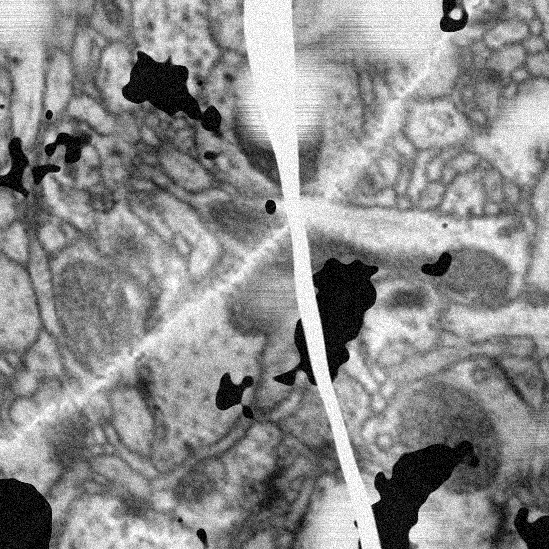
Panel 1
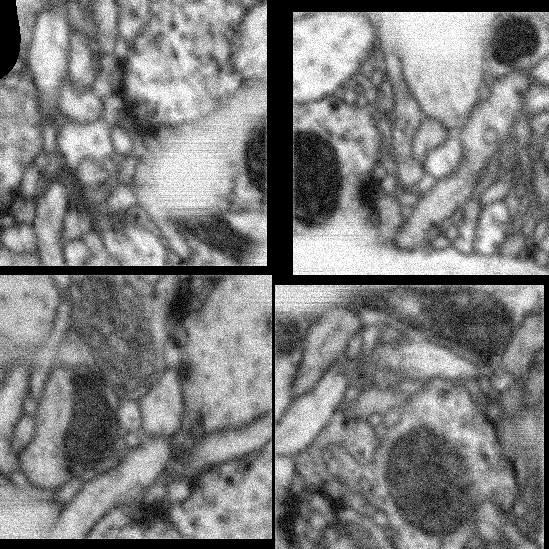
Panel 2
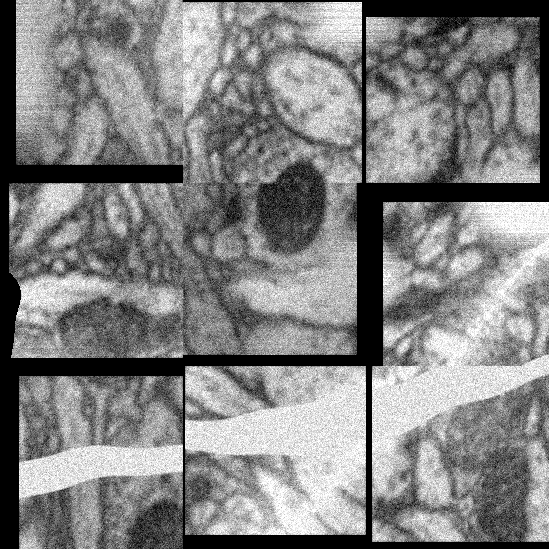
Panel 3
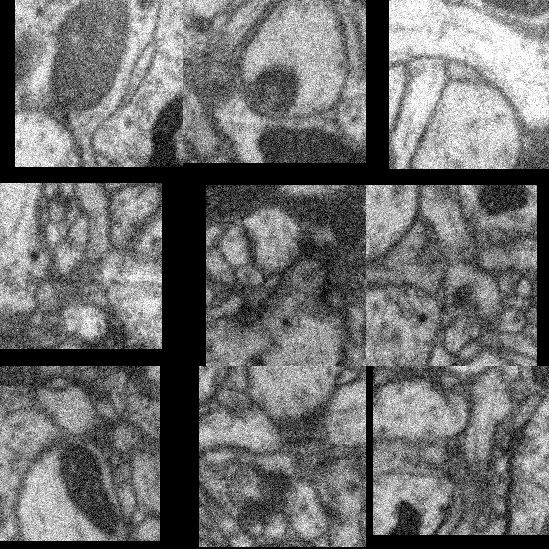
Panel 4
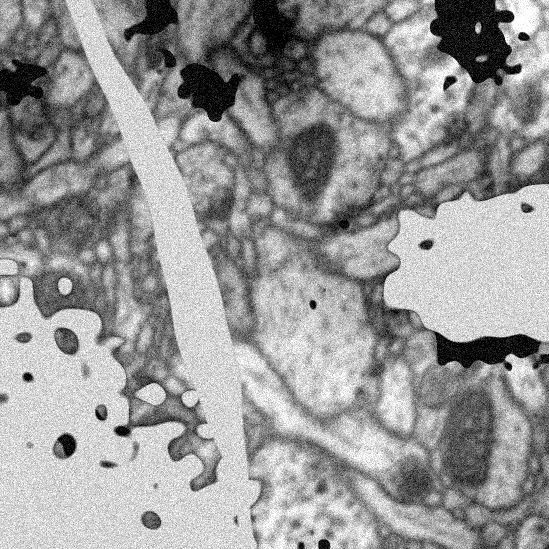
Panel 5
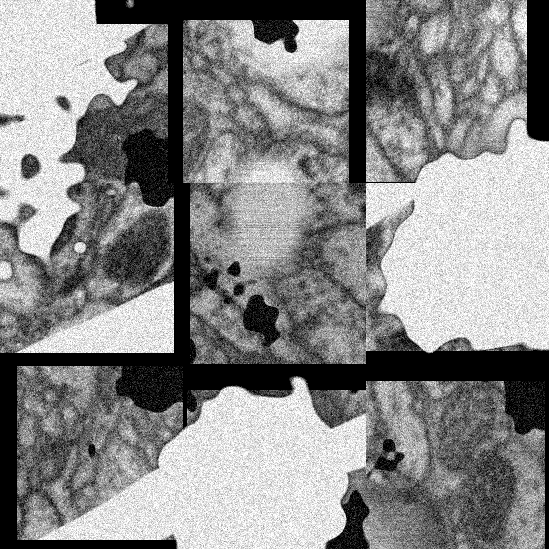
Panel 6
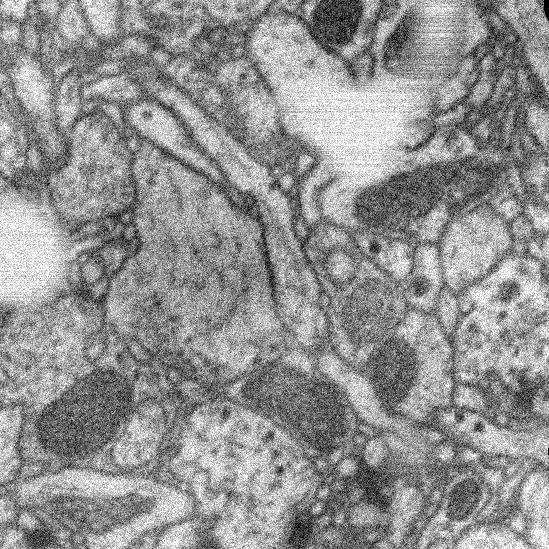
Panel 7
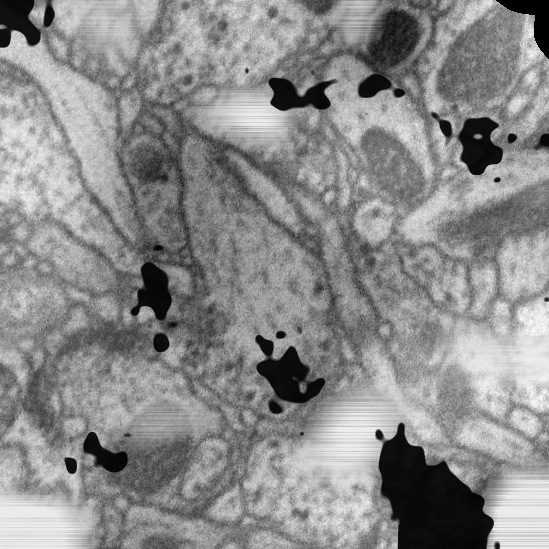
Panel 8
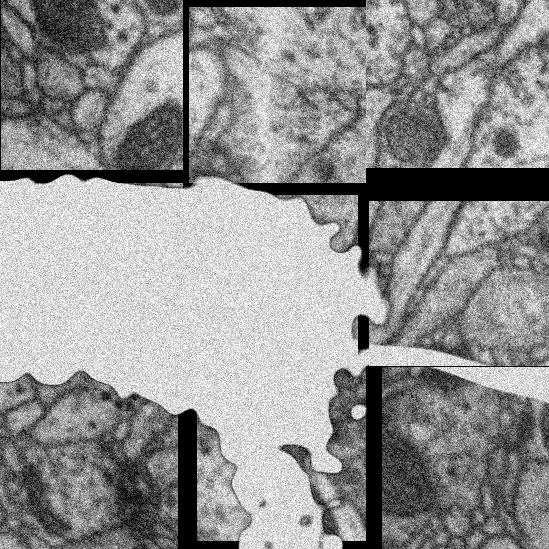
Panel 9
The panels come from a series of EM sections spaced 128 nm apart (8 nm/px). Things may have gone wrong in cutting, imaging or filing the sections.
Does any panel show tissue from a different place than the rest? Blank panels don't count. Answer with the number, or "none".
4

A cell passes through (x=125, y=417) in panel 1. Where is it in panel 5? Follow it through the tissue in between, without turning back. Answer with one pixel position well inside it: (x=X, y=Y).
(x=395, y=408)

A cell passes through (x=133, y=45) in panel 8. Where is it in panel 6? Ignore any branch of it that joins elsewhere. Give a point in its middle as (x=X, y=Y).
(x=505, y=60)

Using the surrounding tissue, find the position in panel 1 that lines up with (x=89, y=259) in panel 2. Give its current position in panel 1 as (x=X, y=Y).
(x=75, y=249)

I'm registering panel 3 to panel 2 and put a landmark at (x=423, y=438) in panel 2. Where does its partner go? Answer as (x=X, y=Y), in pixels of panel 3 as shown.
(x=167, y=501)

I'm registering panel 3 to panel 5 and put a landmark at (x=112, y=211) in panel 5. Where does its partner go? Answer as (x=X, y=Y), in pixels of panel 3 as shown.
(x=143, y=244)

